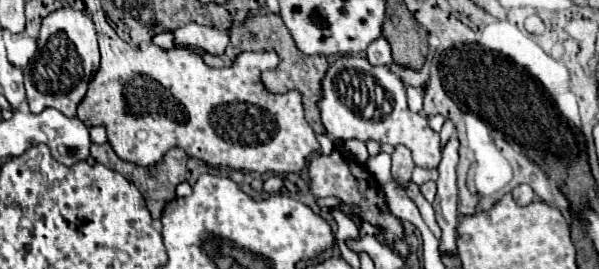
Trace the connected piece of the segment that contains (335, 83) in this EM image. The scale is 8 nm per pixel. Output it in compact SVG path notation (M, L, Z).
M338 55L324 79L318 109L328 137L334 139L374 139L378 143L406 145L412 151L416 165L438 167L440 135L428 127L424 113L414 113L406 103L406 89L388 65L370 65L362 55Z

